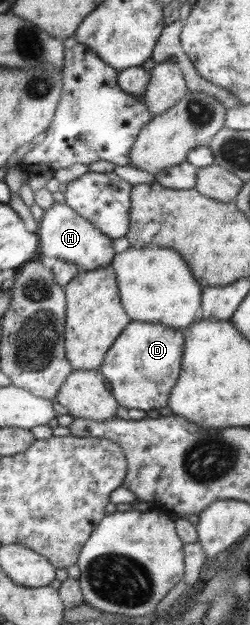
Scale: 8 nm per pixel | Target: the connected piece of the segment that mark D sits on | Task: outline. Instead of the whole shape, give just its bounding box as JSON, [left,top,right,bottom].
[97,320,183,411]

